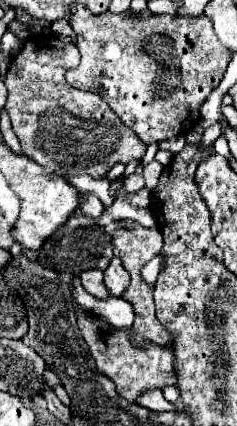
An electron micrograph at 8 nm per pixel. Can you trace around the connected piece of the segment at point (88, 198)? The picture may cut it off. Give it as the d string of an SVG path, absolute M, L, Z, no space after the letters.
M81 191L81 197L83 197L83 205L79 207L79 211L83 215L89 215L89 217L99 217L103 213L103 203L99 201L99 197L95 193L87 193L87 191Z

